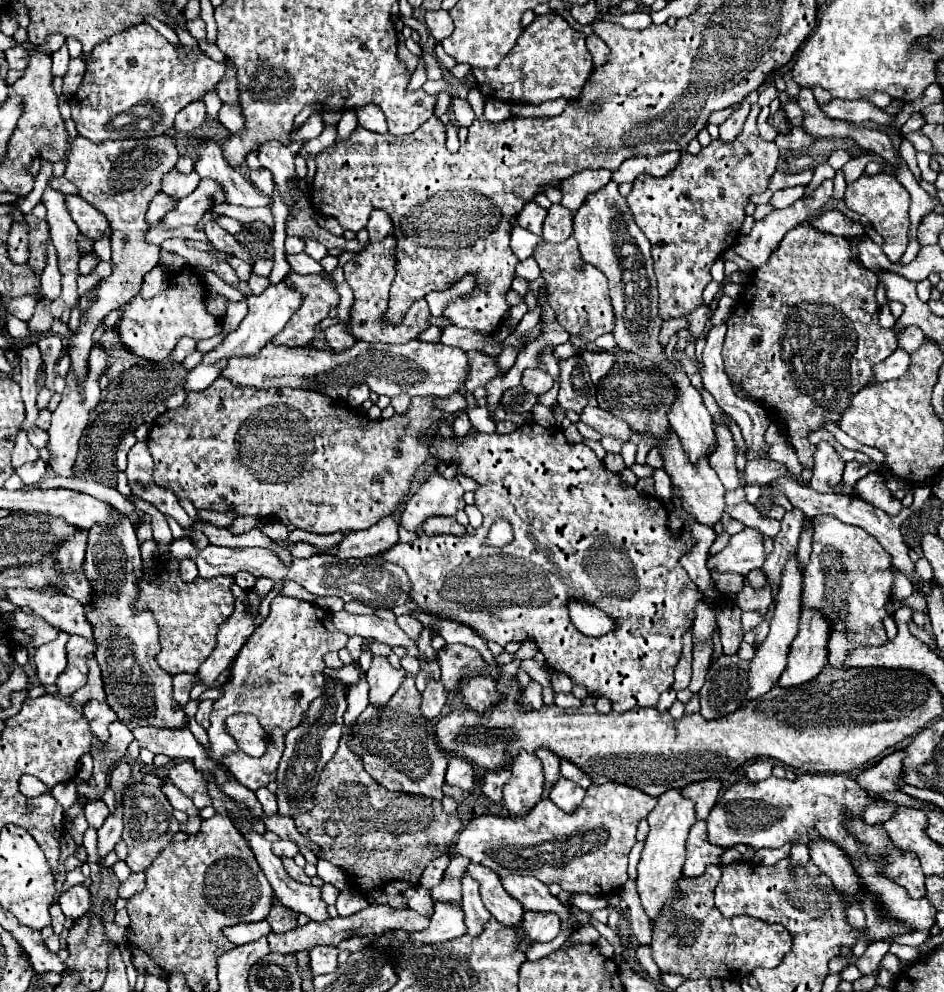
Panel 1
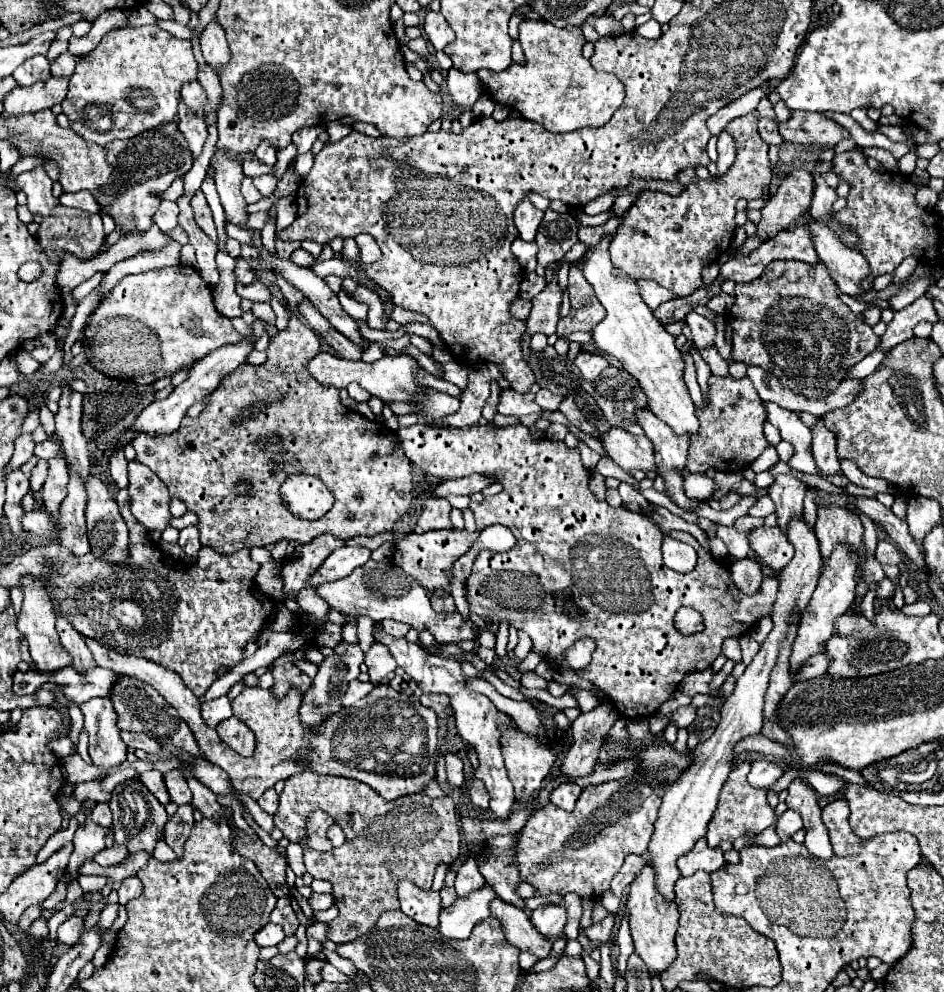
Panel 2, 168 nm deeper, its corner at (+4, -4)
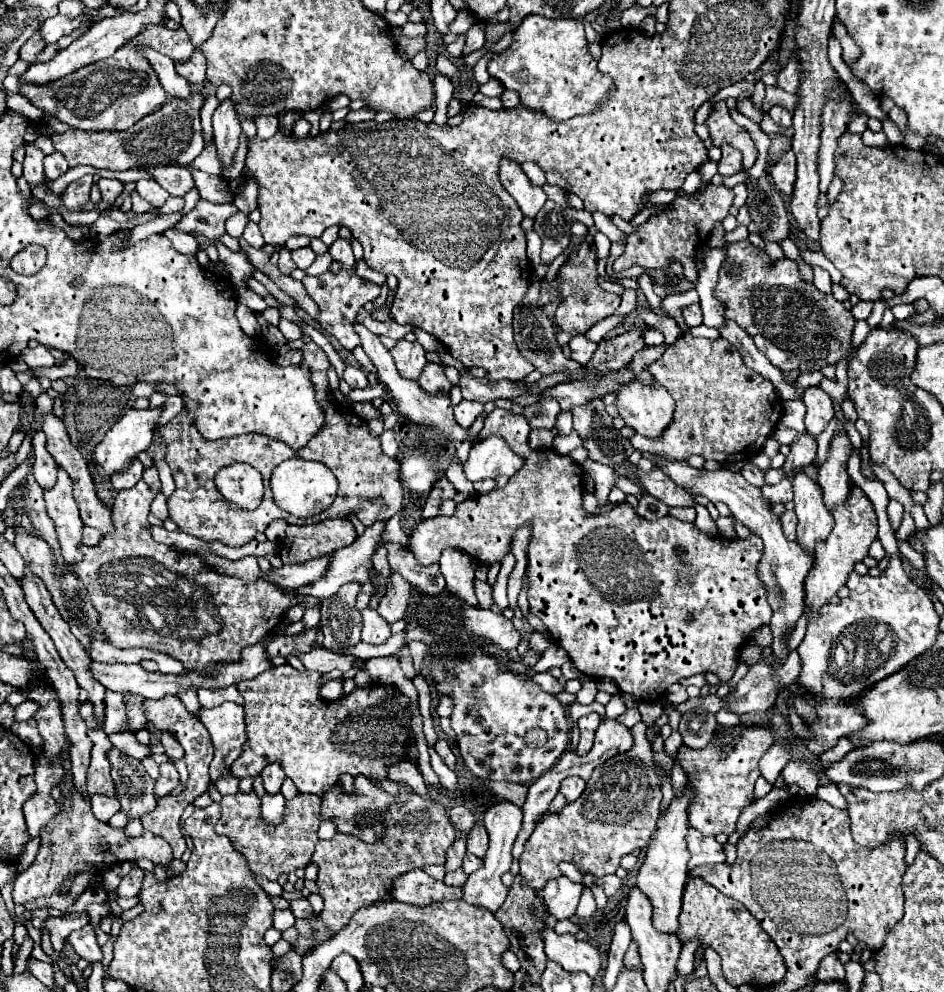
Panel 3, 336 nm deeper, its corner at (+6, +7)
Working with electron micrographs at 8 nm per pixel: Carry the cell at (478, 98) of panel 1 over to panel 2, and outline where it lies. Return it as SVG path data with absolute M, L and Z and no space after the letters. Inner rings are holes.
M483 94L483 96L475 102L475 106L473 106L473 114L475 114L475 116L491 116L493 108L495 108L495 102L493 102L487 94Z

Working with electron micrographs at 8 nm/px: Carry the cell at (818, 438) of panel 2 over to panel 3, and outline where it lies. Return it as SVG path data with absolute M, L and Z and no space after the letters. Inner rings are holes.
M809 387L803 395L803 403L807 407L805 427L813 437L819 437L827 429L829 421L835 415L833 403L821 387Z

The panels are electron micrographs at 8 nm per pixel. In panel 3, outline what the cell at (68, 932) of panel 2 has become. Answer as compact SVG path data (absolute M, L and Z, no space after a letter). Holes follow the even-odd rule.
M85 925L85 927L79 929L79 931L73 931L73 933L67 937L67 943L71 943L73 949L75 949L81 957L85 957L89 963L101 959L101 947L97 945L97 939L95 939L95 933L93 933L93 927L91 927L91 925Z

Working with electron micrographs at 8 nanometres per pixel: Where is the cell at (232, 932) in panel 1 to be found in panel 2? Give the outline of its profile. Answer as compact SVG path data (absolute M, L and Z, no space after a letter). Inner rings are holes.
M267 924L263 930L259 930L259 934L255 934L255 942L263 948L263 946L277 946L281 940L285 938L283 926L279 924Z

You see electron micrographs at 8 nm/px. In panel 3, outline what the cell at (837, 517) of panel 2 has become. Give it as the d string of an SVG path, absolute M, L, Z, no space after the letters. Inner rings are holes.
M839 433L831 439L829 457L819 467L819 485L823 491L823 503L827 509L835 509L849 499L849 475L847 475L847 459L853 447L847 433Z

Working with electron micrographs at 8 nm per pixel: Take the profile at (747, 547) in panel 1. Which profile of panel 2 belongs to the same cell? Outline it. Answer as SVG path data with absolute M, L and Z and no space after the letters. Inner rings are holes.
M779 526L755 528L749 540L751 540L751 550L759 556L761 564L773 568L775 572L783 570L783 566L787 566L787 562L795 554L793 544L787 540L787 534Z

